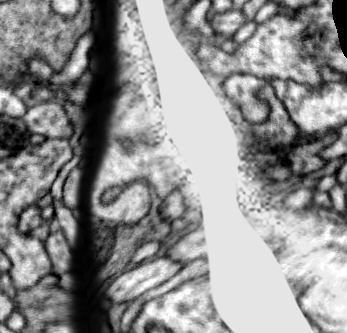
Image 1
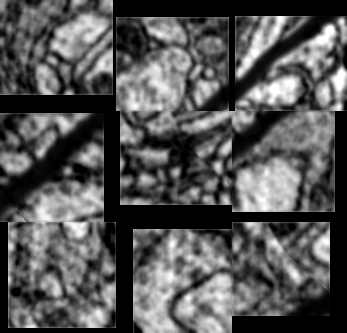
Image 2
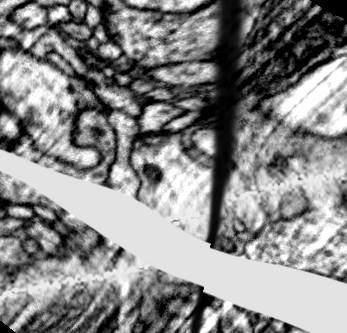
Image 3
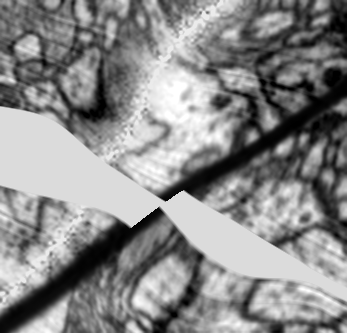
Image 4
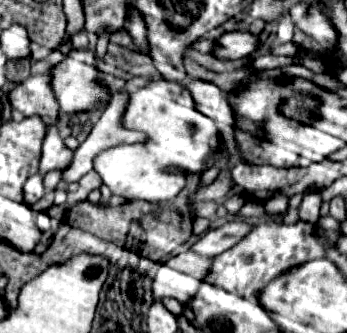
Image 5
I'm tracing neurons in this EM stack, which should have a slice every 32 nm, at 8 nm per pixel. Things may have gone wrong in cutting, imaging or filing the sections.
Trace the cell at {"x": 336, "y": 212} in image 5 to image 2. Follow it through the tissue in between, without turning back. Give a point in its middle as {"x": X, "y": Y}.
{"x": 209, "y": 148}

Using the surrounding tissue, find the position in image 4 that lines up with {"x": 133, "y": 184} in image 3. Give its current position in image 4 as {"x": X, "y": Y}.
{"x": 229, "y": 83}

